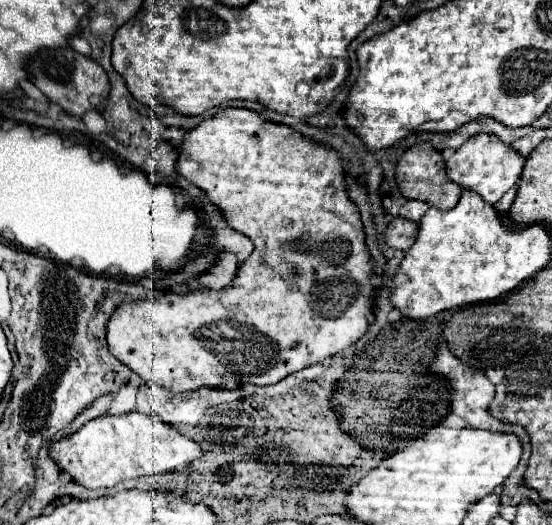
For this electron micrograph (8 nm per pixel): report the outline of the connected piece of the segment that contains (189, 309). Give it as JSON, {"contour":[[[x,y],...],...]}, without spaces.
{"contour":[[[247,108],[221,110],[215,116],[203,120],[193,130],[189,130],[185,140],[181,142],[177,172],[183,178],[187,178],[189,182],[193,182],[197,188],[201,188],[201,190],[205,188],[207,196],[211,198],[213,204],[219,206],[219,210],[227,218],[229,226],[235,228],[237,232],[245,234],[247,238],[251,238],[251,242],[255,244],[255,254],[251,254],[239,266],[237,276],[223,290],[195,290],[195,292],[187,292],[187,294],[167,292],[159,298],[137,300],[133,304],[119,306],[117,312],[113,312],[113,316],[107,322],[107,342],[109,342],[109,350],[113,352],[113,356],[117,356],[125,366],[133,368],[133,372],[137,372],[147,384],[163,386],[171,392],[189,392],[189,390],[197,390],[201,386],[233,390],[235,386],[241,386],[241,384],[255,384],[255,386],[277,384],[283,378],[287,378],[289,374],[309,368],[309,366],[357,344],[369,330],[371,300],[375,298],[375,288],[371,286],[371,278],[375,272],[373,272],[373,256],[369,254],[369,248],[365,244],[365,230],[363,230],[359,208],[349,198],[349,192],[345,186],[345,178],[347,178],[345,166],[347,166],[347,162],[337,150],[333,150],[325,144],[319,144],[307,136],[297,136],[295,128],[285,126],[285,124],[275,124]]]}

